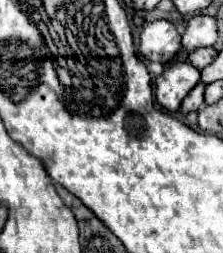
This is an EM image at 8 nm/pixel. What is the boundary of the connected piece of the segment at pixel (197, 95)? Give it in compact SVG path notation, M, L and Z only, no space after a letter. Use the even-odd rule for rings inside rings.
M198 83L186 97L184 97L184 101L182 101L182 105L180 105L180 111L186 115L186 113L190 113L190 111L198 111L200 107L202 107L202 103L204 103L204 83Z

